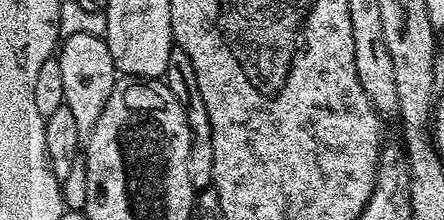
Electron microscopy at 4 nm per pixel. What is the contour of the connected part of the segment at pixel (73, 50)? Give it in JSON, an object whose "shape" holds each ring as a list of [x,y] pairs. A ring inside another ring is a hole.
{"shape":[[[73,34],[62,38],[57,49],[61,63],[61,75],[65,86],[63,103],[73,111],[77,118],[80,134],[90,134],[91,128],[101,119],[101,111],[105,111],[105,103],[109,103],[109,95],[117,80],[117,70],[113,63],[113,55],[109,55],[106,40],[97,34]]]}

